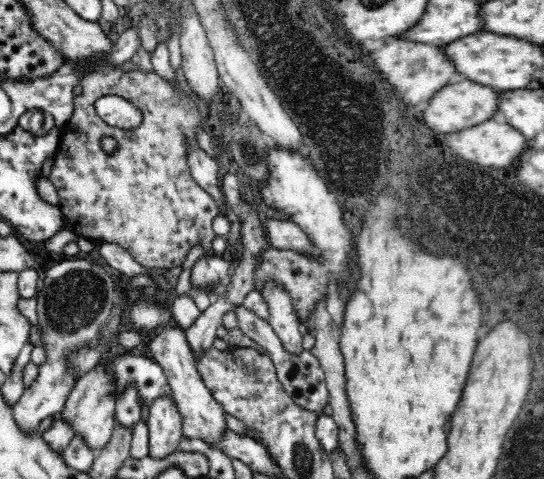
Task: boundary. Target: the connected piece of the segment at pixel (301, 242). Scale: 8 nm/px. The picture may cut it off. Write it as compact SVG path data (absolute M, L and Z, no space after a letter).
M271 219L266 222L264 228L268 246L271 248L297 250L309 256L318 254L318 249L294 222Z

